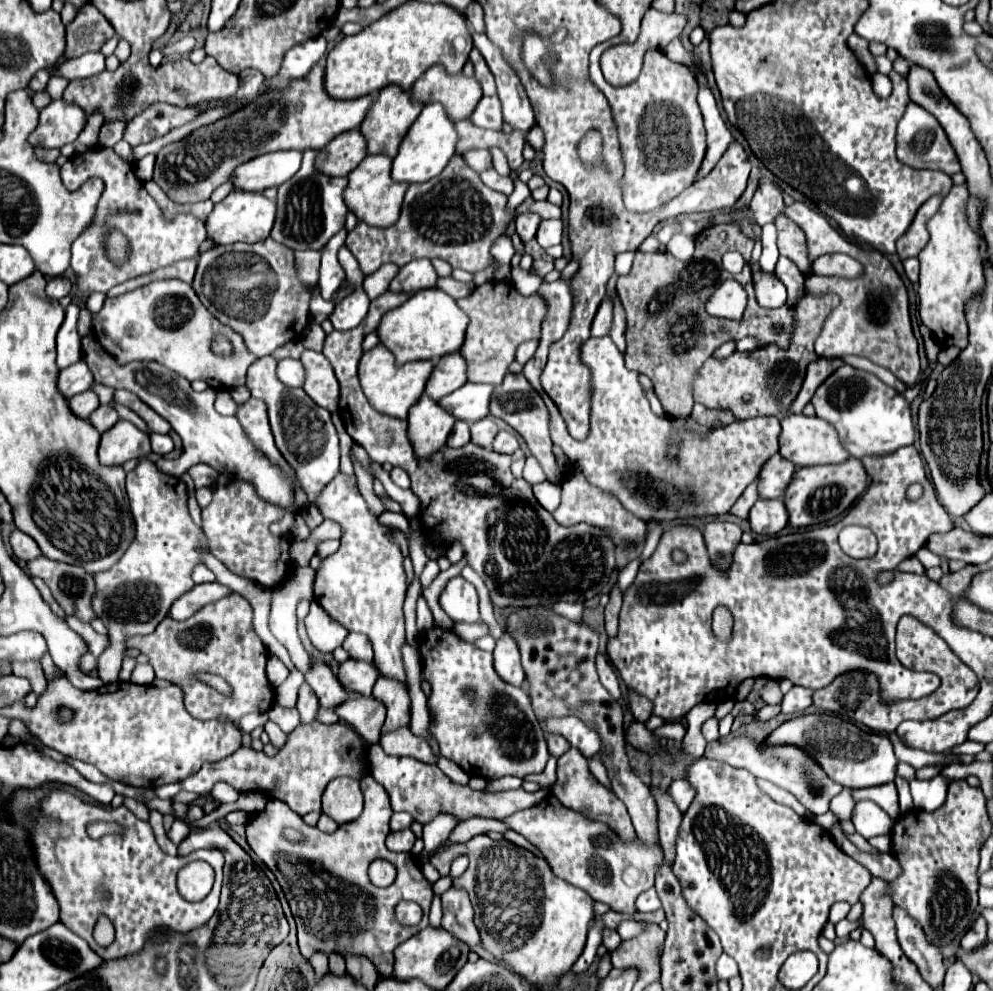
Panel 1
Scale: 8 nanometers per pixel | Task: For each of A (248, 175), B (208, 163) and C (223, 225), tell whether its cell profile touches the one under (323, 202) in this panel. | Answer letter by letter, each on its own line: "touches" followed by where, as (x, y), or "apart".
A: touches (295, 172)
B: touches (312, 148)
C: touches (275, 217)

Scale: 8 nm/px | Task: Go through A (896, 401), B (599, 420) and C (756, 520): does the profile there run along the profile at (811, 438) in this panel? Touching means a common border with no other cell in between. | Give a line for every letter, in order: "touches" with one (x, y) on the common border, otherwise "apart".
A: touches (836, 432)
B: touches (779, 434)
C: apart

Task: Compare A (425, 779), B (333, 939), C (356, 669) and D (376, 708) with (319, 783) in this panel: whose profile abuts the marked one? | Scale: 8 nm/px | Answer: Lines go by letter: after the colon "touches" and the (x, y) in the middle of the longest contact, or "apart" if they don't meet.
A: touches (366, 760)
B: touches (286, 804)
C: apart
D: touches (355, 731)

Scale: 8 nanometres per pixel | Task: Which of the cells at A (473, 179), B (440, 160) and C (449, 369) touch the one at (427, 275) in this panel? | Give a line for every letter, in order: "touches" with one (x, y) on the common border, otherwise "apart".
A: touches (415, 259)
B: apart
C: apart

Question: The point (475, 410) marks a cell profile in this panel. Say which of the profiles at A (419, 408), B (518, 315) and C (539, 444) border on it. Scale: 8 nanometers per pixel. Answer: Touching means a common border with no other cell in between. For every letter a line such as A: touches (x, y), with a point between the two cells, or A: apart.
A: touches (446, 409)
B: touches (482, 382)
C: touches (490, 400)

